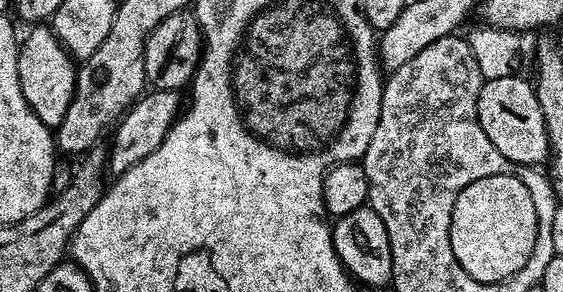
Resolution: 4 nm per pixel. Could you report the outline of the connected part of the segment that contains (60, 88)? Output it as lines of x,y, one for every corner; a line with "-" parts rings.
36,25
28,36
23,36
19,44
18,81
22,85
22,97
34,109
38,121
47,127
56,128
62,125
62,117
66,117
66,109
70,109
70,101
76,88
77,64
66,48
60,44
58,37
48,25

